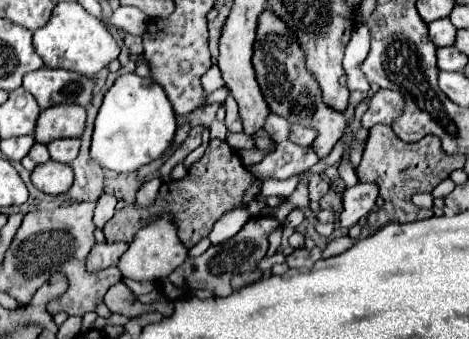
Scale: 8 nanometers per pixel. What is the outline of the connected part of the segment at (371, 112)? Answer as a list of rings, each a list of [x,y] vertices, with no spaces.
[[[379,89],[379,91],[373,95],[373,99],[371,99],[367,111],[363,113],[361,125],[363,125],[365,129],[371,129],[371,127],[377,125],[377,123],[393,125],[395,117],[399,117],[401,111],[403,111],[403,97],[401,97],[399,93],[395,93],[395,91]]]

